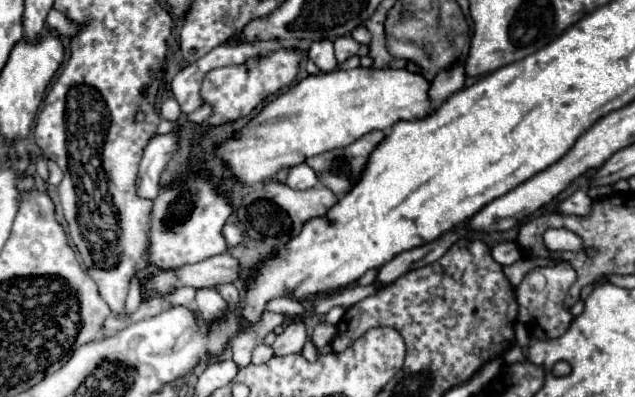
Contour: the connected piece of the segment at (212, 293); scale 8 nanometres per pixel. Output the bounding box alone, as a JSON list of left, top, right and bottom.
[195,289,229,321]

